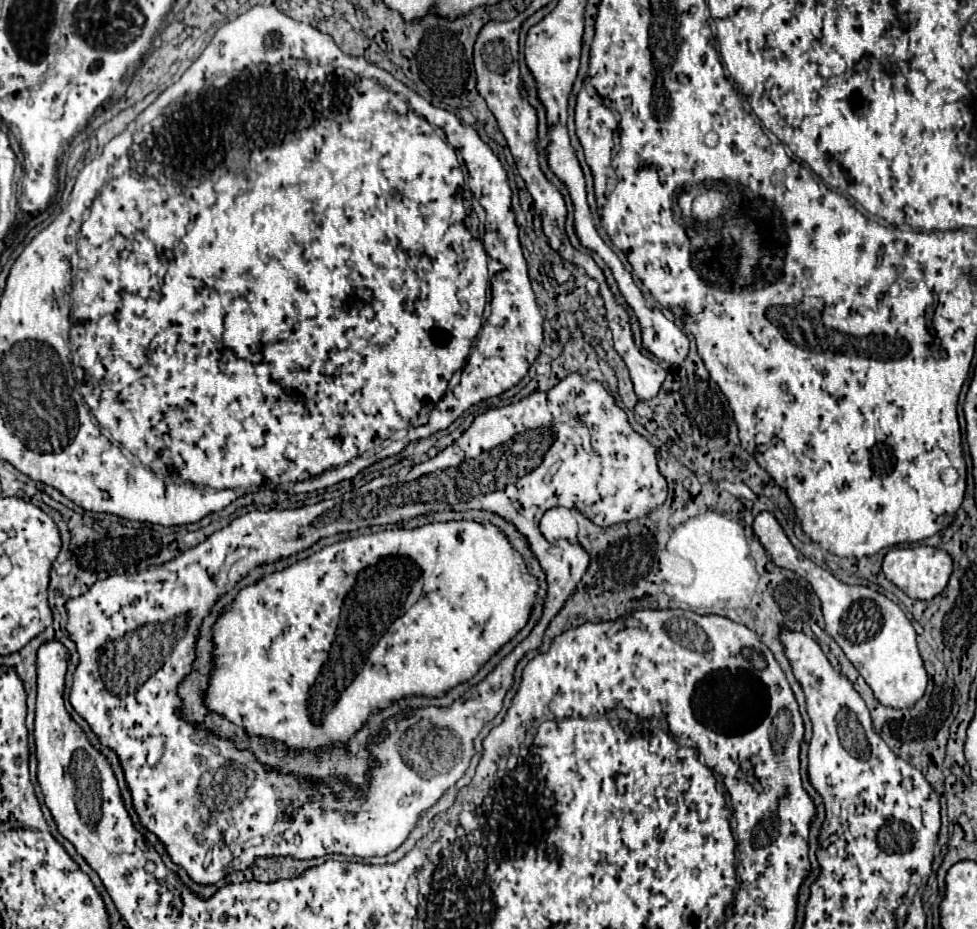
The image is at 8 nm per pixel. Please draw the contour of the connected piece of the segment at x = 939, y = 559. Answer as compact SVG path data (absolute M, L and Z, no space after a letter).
M928 546L892 548L884 556L882 572L886 574L886 578L890 582L894 582L910 598L914 598L914 600L932 600L948 584L948 578L950 578L950 572L952 572L952 558L940 548L928 548Z

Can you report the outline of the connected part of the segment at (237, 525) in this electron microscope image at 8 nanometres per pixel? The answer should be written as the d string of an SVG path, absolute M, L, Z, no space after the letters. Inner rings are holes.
M570 374L548 392L534 392L516 404L492 408L476 416L470 428L452 446L438 456L416 464L404 480L380 476L356 492L322 500L312 506L272 508L266 512L254 510L232 520L226 528L214 532L206 542L186 550L172 562L154 566L136 576L124 574L98 580L86 594L66 604L66 628L80 654L70 704L92 726L102 744L118 754L140 822L164 842L170 858L184 866L188 876L198 884L214 884L230 872L246 870L258 856L290 854L298 860L324 854L362 858L386 856L408 838L418 816L436 804L436 800L462 778L474 754L472 740L484 724L494 720L500 712L504 694L512 686L516 662L528 650L540 646L548 622L560 612L560 606L564 606L568 594L576 590L588 568L588 554L578 544L564 540L548 544L548 540L540 536L538 522L546 508L550 508L550 504L578 508L592 518L594 524L612 526L646 516L666 500L666 490L666 480L656 466L656 448L630 428L624 410L614 404L614 398L606 392L604 384L588 382L580 374ZM442 510L486 510L510 522L516 532L526 538L530 552L540 562L542 572L546 572L548 596L542 618L482 682L470 686L452 706L406 708L400 718L386 720L384 740L366 746L370 758L378 762L378 766L370 768L370 782L366 788L356 790L350 782L336 782L330 778L310 786L294 774L278 774L276 770L262 766L250 750L238 750L234 740L218 738L182 718L178 686L192 670L196 658L194 646L200 636L202 620L212 612L218 598L232 590L250 570L294 556L326 536L376 524L400 524L414 516ZM140 630L152 630L144 642L164 642L164 646L140 646Z

